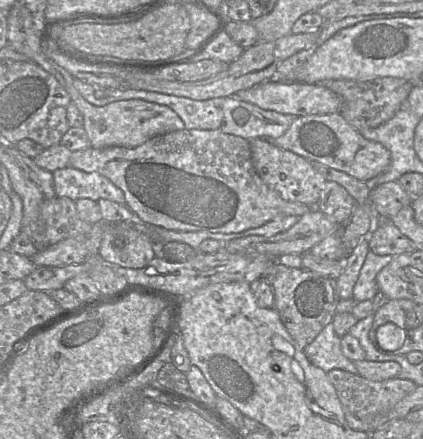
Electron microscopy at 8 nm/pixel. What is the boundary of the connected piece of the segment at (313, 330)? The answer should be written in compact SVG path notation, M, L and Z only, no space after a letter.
M279 263L269 265L262 277L271 286L274 308L291 337L304 350L333 321L340 301L337 279L328 278L304 268L291 268Z

